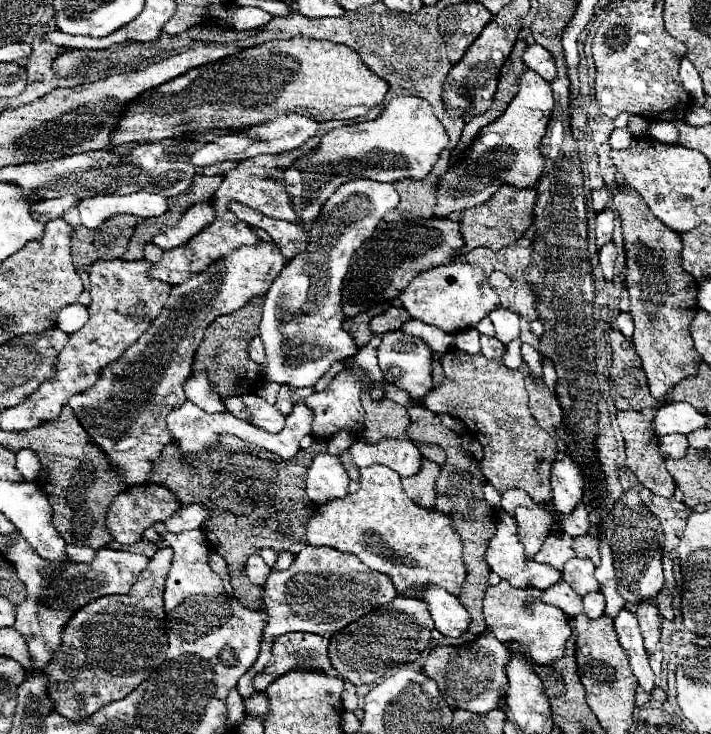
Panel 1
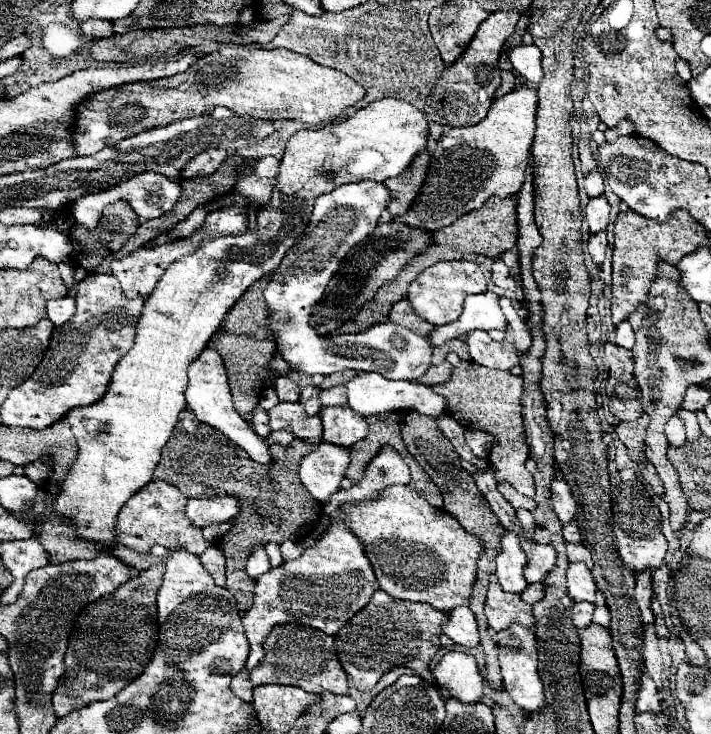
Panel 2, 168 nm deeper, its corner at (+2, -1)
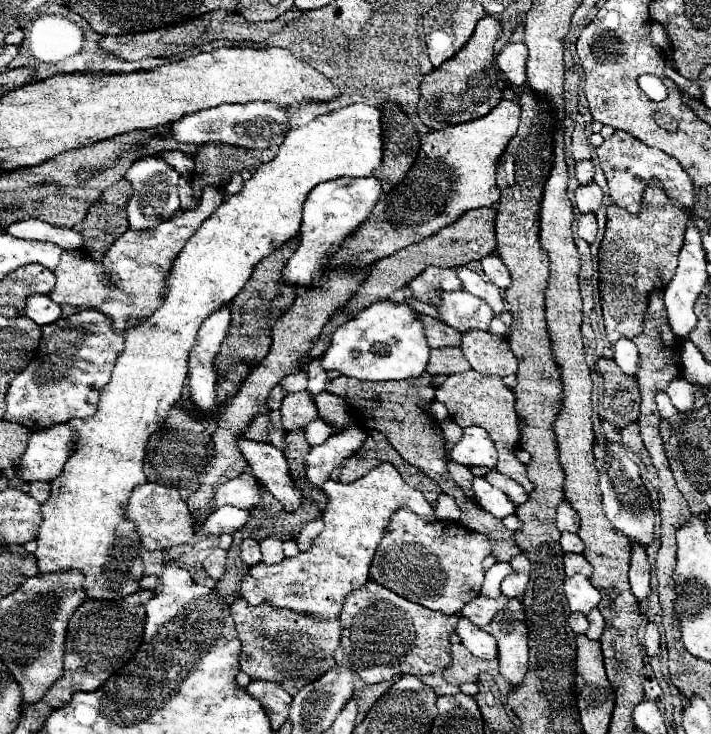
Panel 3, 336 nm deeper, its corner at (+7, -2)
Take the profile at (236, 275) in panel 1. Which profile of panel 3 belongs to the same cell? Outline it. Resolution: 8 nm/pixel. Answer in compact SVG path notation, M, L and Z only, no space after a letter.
M351 104L337 112L317 116L313 122L291 130L279 146L277 156L271 162L265 162L265 166L257 168L255 174L245 182L243 190L239 194L227 196L219 210L211 214L187 240L167 276L167 298L163 306L149 320L143 320L125 334L125 350L117 358L111 380L101 390L95 416L69 422L69 426L77 428L79 432L81 448L77 448L63 472L51 482L51 496L41 504L43 524L37 534L35 552L39 576L49 572L79 570L85 576L83 588L89 600L121 600L139 590L139 580L143 578L141 542L135 526L129 526L125 518L125 506L133 488L147 482L143 474L147 440L161 428L169 408L181 400L189 372L189 352L195 346L201 324L205 322L207 314L215 312L219 306L237 296L237 292L249 280L255 264L259 264L265 256L299 232L303 202L317 184L341 176L361 178L373 174L373 170L381 164L381 142L381 112L373 106Z

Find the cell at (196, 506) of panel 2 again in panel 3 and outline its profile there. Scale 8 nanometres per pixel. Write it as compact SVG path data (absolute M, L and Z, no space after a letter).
M241 474L241 476L225 482L223 486L219 486L213 496L213 506L221 508L227 504L241 508L241 510L251 510L251 508L259 506L261 488L259 488L257 478L253 478L253 474Z

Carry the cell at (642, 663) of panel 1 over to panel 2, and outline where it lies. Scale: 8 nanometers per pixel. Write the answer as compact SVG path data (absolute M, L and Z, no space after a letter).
M648 673L640 675L640 689L638 689L638 701L636 701L638 711L660 711L660 701L658 701L658 691Z

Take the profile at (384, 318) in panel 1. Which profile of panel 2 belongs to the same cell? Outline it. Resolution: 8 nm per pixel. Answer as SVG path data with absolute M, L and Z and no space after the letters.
M402 299L402 301L398 301L398 303L392 305L388 321L394 321L394 323L398 323L402 327L408 327L410 331L414 331L416 335L422 335L422 337L426 337L434 329L434 325L426 323L422 317L418 317L412 311L412 307L410 307L410 303L406 299Z

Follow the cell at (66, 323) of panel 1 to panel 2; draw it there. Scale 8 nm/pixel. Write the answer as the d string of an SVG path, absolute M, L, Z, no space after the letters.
M64 297L64 299L52 299L46 303L48 309L48 319L56 325L62 327L66 321L70 321L70 317L74 317L76 313L76 305L74 305L74 297Z

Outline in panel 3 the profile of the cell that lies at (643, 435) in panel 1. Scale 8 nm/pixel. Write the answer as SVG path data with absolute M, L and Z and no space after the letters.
M637 422L625 426L625 428L621 430L621 438L623 438L623 442L625 442L627 448L639 448L639 450L645 448L645 446L643 446L643 440L641 440L641 434L639 434Z

